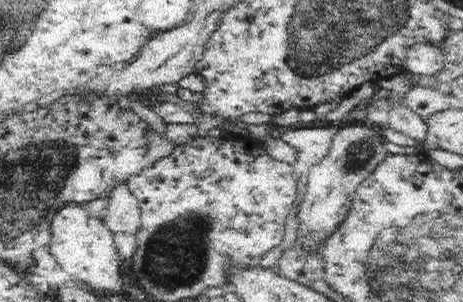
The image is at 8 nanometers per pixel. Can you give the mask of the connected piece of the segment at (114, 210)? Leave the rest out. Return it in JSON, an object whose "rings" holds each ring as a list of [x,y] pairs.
{"rings":[[[120,179],[108,194],[108,208],[103,223],[128,243],[141,224],[141,209],[137,198]]]}

